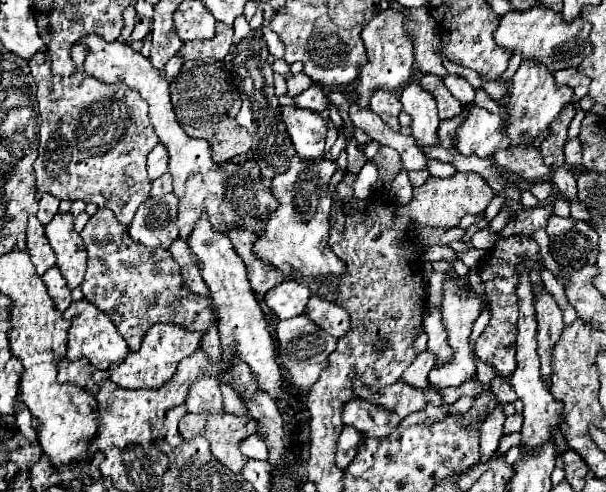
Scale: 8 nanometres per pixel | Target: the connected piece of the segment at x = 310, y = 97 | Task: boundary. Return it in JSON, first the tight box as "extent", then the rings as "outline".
{"extent":[293,84,329,112],"outline":[[[311,84],[305,92],[301,92],[299,96],[295,96],[293,100],[295,100],[295,106],[307,108],[307,110],[313,110],[313,112],[321,112],[329,104],[329,100],[325,98],[323,88],[319,84]]]}

